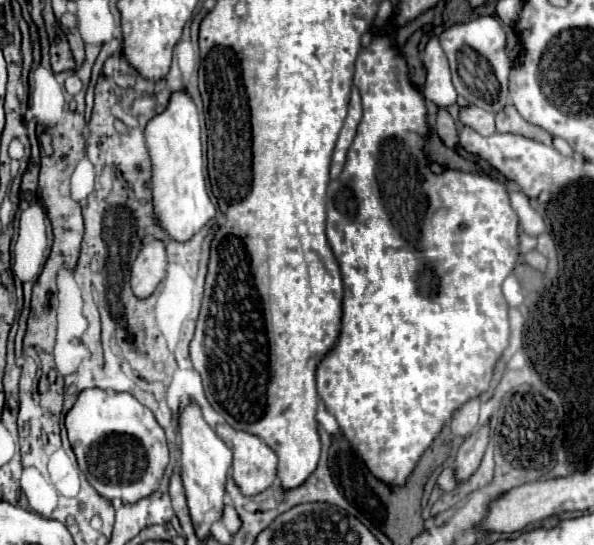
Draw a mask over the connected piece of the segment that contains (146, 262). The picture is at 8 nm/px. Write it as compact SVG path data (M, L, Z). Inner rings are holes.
M153 238L141 248L141 252L131 268L131 288L133 288L135 296L139 296L139 298L151 296L153 290L157 288L157 284L163 280L165 268L167 268L165 244L157 238Z

